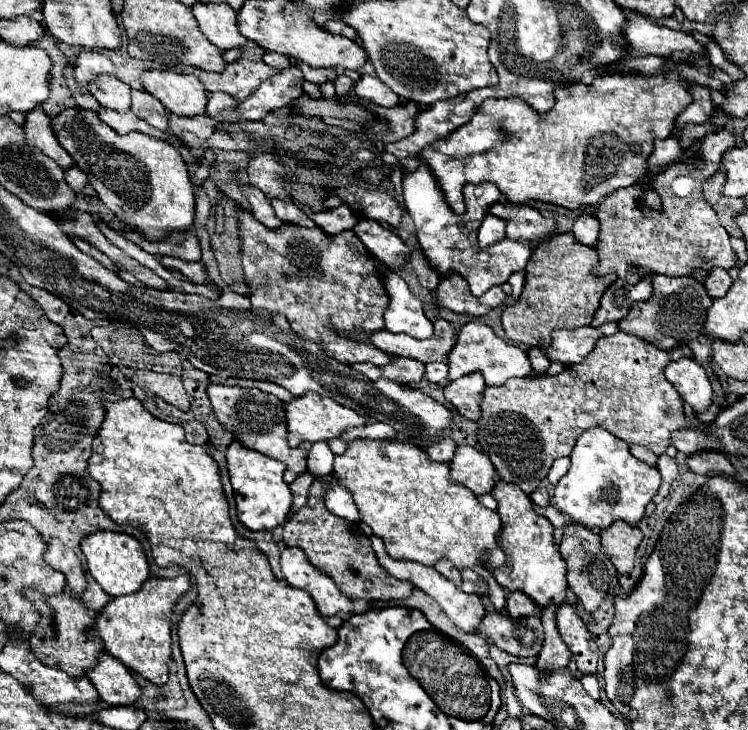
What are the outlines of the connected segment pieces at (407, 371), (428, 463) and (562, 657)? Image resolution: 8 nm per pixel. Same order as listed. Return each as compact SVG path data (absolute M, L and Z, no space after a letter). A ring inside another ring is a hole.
M394 358L386 366L374 366L374 364L354 364L358 372L368 376L370 380L388 378L396 380L400 384L416 384L424 376L424 364L416 362L412 358Z
M352 440L341 456L335 456L333 473L342 476L342 484L350 488L354 502L358 504L362 522L366 522L374 536L382 538L386 552L396 560L414 560L424 566L434 566L440 558L450 558L456 568L482 566L480 554L490 550L490 566L498 568L504 564L504 552L496 546L496 534L500 528L500 516L494 510L484 508L478 498L468 490L450 480L448 462L434 462L426 450L410 442L398 440Z
M550 604L550 608L542 608L542 624L544 624L544 646L542 652L538 656L536 668L544 670L544 672L552 672L558 668L566 668L572 654L568 652L566 644L562 642L558 628L554 624L554 604Z

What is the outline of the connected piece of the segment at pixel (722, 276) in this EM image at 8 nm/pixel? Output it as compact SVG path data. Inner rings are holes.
M714 268L714 272L710 272L710 276L702 284L710 298L722 298L730 290L732 278L724 268Z

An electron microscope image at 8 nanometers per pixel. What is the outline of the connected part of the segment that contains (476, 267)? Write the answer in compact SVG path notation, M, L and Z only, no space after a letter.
M422 164L416 172L406 174L402 180L402 188L404 188L406 210L416 224L418 244L420 244L428 264L440 276L460 274L470 284L472 294L482 296L488 288L508 282L512 272L524 270L524 266L528 264L530 252L532 252L528 242L514 242L510 238L502 238L500 242L496 242L488 248L480 248L478 240L474 238L488 208L502 200L502 192L498 192L498 188L494 188L494 184L478 184L478 186L468 184L464 188L466 214L462 214L462 216L458 216L450 210L450 206L444 200L442 190L438 188L438 184L436 184L434 176L430 174L430 170L426 168L426 164Z

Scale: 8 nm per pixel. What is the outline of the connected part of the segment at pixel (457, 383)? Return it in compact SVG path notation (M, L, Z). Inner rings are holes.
M480 372L466 374L464 378L458 378L450 382L444 388L446 400L456 408L458 414L462 414L468 420L478 422L480 420L480 402L484 398L484 380Z

